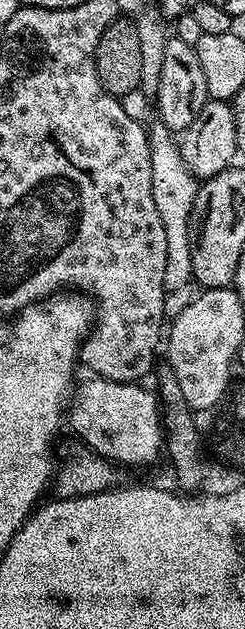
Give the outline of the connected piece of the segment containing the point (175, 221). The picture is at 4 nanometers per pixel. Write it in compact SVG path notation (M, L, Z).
M154 121L149 130L150 162L153 168L153 200L157 205L158 215L165 225L166 266L165 286L168 293L175 293L192 279L192 254L188 240L192 204L195 203L198 190L198 179L189 172L188 166L181 158L178 143L168 129L160 121Z

